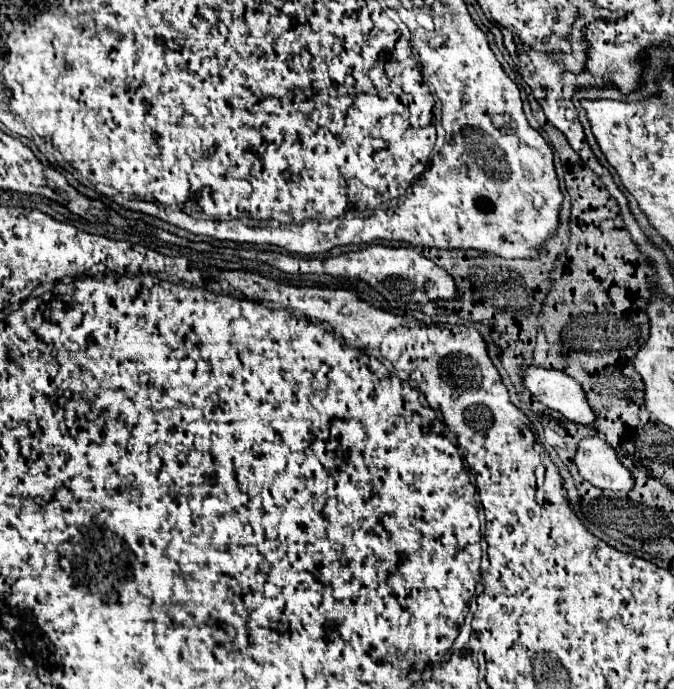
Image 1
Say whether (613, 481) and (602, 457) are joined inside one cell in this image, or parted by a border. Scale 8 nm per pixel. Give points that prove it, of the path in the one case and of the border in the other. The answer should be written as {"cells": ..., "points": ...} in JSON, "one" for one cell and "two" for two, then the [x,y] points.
{"cells":"one","points":[[609,469]]}

